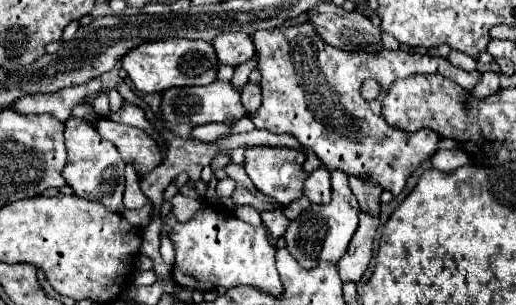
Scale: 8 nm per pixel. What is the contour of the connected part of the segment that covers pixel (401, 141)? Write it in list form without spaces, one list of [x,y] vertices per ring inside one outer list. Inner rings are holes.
[[[310,22],[254,32],[252,42],[256,48],[256,68],[262,74],[262,104],[252,118],[256,128],[272,134],[292,134],[304,148],[314,150],[328,170],[342,170],[348,176],[372,180],[394,196],[402,192],[408,176],[434,154],[442,138],[428,128],[404,132],[384,122],[382,100],[390,86],[398,78],[414,74],[442,74],[470,92],[482,78],[478,70],[466,72],[452,66],[446,58],[428,54],[412,56],[404,50],[386,50],[384,54],[374,54],[374,58],[350,54],[322,42]],[[366,78],[374,78],[380,84],[380,94],[374,102],[366,102],[360,96],[360,86]]]

